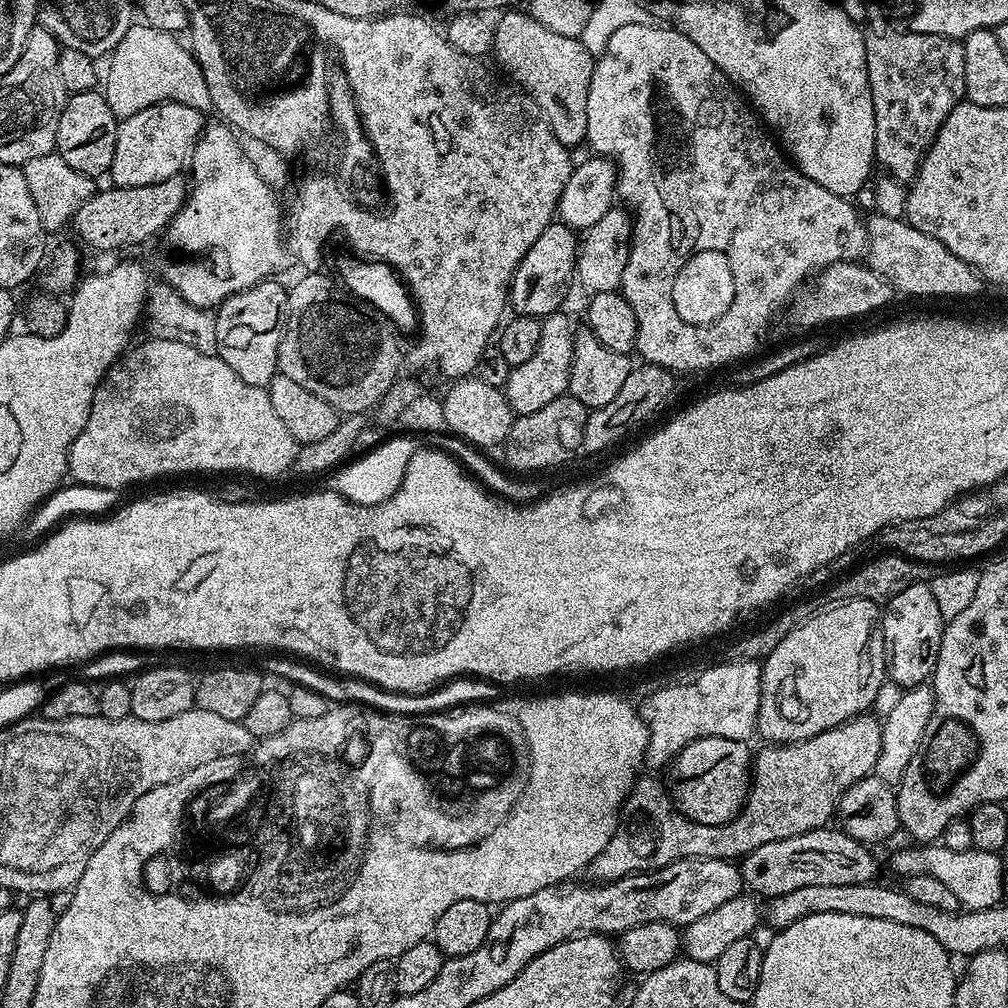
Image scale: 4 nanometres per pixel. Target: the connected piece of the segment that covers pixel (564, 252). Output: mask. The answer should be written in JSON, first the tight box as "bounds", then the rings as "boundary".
{"bounds":[510,222,580,318],"boundary":[[[553,222],[538,234],[534,246],[526,250],[526,258],[516,267],[510,289],[510,304],[521,316],[543,318],[561,311],[568,296],[568,283],[576,274],[576,255],[580,250],[577,229],[563,222]]]}

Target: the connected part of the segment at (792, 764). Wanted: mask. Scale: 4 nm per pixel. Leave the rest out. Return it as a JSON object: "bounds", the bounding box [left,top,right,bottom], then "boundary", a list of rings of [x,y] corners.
{"bounds":[590,714,882,882],"boundary":[[[861,714],[854,717],[852,720],[848,720],[844,724],[834,726],[830,730],[826,730],[822,734],[814,734],[814,738],[806,738],[805,740],[799,740],[793,744],[772,744],[771,746],[764,746],[760,753],[755,753],[754,767],[750,772],[750,783],[748,785],[748,797],[744,799],[744,806],[741,808],[739,814],[734,817],[730,822],[725,824],[719,824],[718,826],[706,826],[702,822],[694,822],[689,816],[683,816],[677,808],[672,807],[672,798],[668,794],[668,789],[663,783],[660,784],[656,780],[651,780],[650,777],[641,775],[637,779],[636,783],[632,786],[632,791],[628,794],[628,799],[624,801],[622,808],[625,813],[636,812],[632,817],[625,819],[617,828],[616,833],[610,838],[610,842],[606,842],[606,846],[600,854],[592,859],[590,865],[590,873],[592,872],[591,879],[596,882],[607,882],[610,880],[620,880],[624,876],[635,876],[637,874],[643,874],[646,872],[656,872],[660,868],[670,866],[674,862],[679,860],[695,860],[697,858],[701,860],[726,860],[729,862],[736,862],[747,855],[752,850],[758,850],[758,847],[764,846],[769,842],[781,841],[783,838],[797,837],[798,834],[808,833],[810,830],[823,828],[831,820],[830,816],[835,817],[837,815],[837,804],[840,801],[843,792],[854,786],[856,782],[865,776],[869,775],[875,769],[876,766],[876,751],[880,748],[880,729],[882,727],[879,719],[875,720],[872,714]]]}

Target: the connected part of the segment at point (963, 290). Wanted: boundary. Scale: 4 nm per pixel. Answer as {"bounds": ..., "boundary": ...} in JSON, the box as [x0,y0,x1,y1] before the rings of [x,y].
{"bounds":[866,214,982,296],"boundary":[[[879,214],[867,217],[868,225],[868,251],[866,264],[873,271],[882,275],[892,284],[897,293],[905,292],[908,296],[972,296],[982,285],[981,277],[976,269],[972,268],[962,258],[950,254],[938,238],[930,238],[930,234],[922,234],[922,230],[908,223],[907,219],[895,220]]]}

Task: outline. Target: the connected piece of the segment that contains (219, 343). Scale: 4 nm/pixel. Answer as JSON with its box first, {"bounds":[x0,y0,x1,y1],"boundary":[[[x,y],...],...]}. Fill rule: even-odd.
{"bounds":[215,278,288,389],"boundary":[[[269,278],[260,284],[250,286],[241,292],[235,292],[230,298],[226,298],[215,309],[216,315],[216,348],[220,359],[242,378],[250,386],[258,386],[267,389],[268,383],[278,374],[278,348],[284,337],[284,331],[288,325],[288,293],[287,287],[279,284],[279,279]]]}

